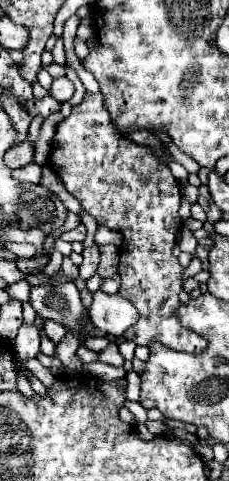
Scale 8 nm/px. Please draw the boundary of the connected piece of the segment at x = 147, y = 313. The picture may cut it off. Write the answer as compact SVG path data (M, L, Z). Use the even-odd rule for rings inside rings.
M85 93L83 101L71 109L71 115L55 131L51 154L55 161L53 165L55 173L61 177L65 189L81 203L83 211L95 217L99 225L123 233L123 251L119 259L119 277L121 277L119 295L129 299L139 311L137 323L129 327L129 331L125 331L123 337L137 345L149 345L159 341L177 351L203 353L209 345L207 339L183 329L175 317L175 309L179 307L179 291L183 289L179 281L183 267L173 255L173 247L177 245L177 233L181 229L181 219L177 213L181 205L181 187L179 181L173 177L171 169L159 163L149 147L137 145L117 135L109 113L105 111L101 93L95 95Z

